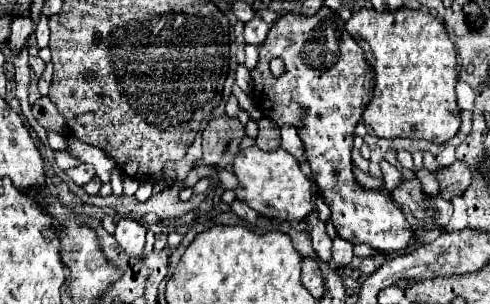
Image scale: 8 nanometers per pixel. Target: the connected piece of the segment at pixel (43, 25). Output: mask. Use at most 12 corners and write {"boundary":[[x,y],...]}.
{"boundary":[[47,18],[37,22],[35,38],[37,46],[49,44]]}

